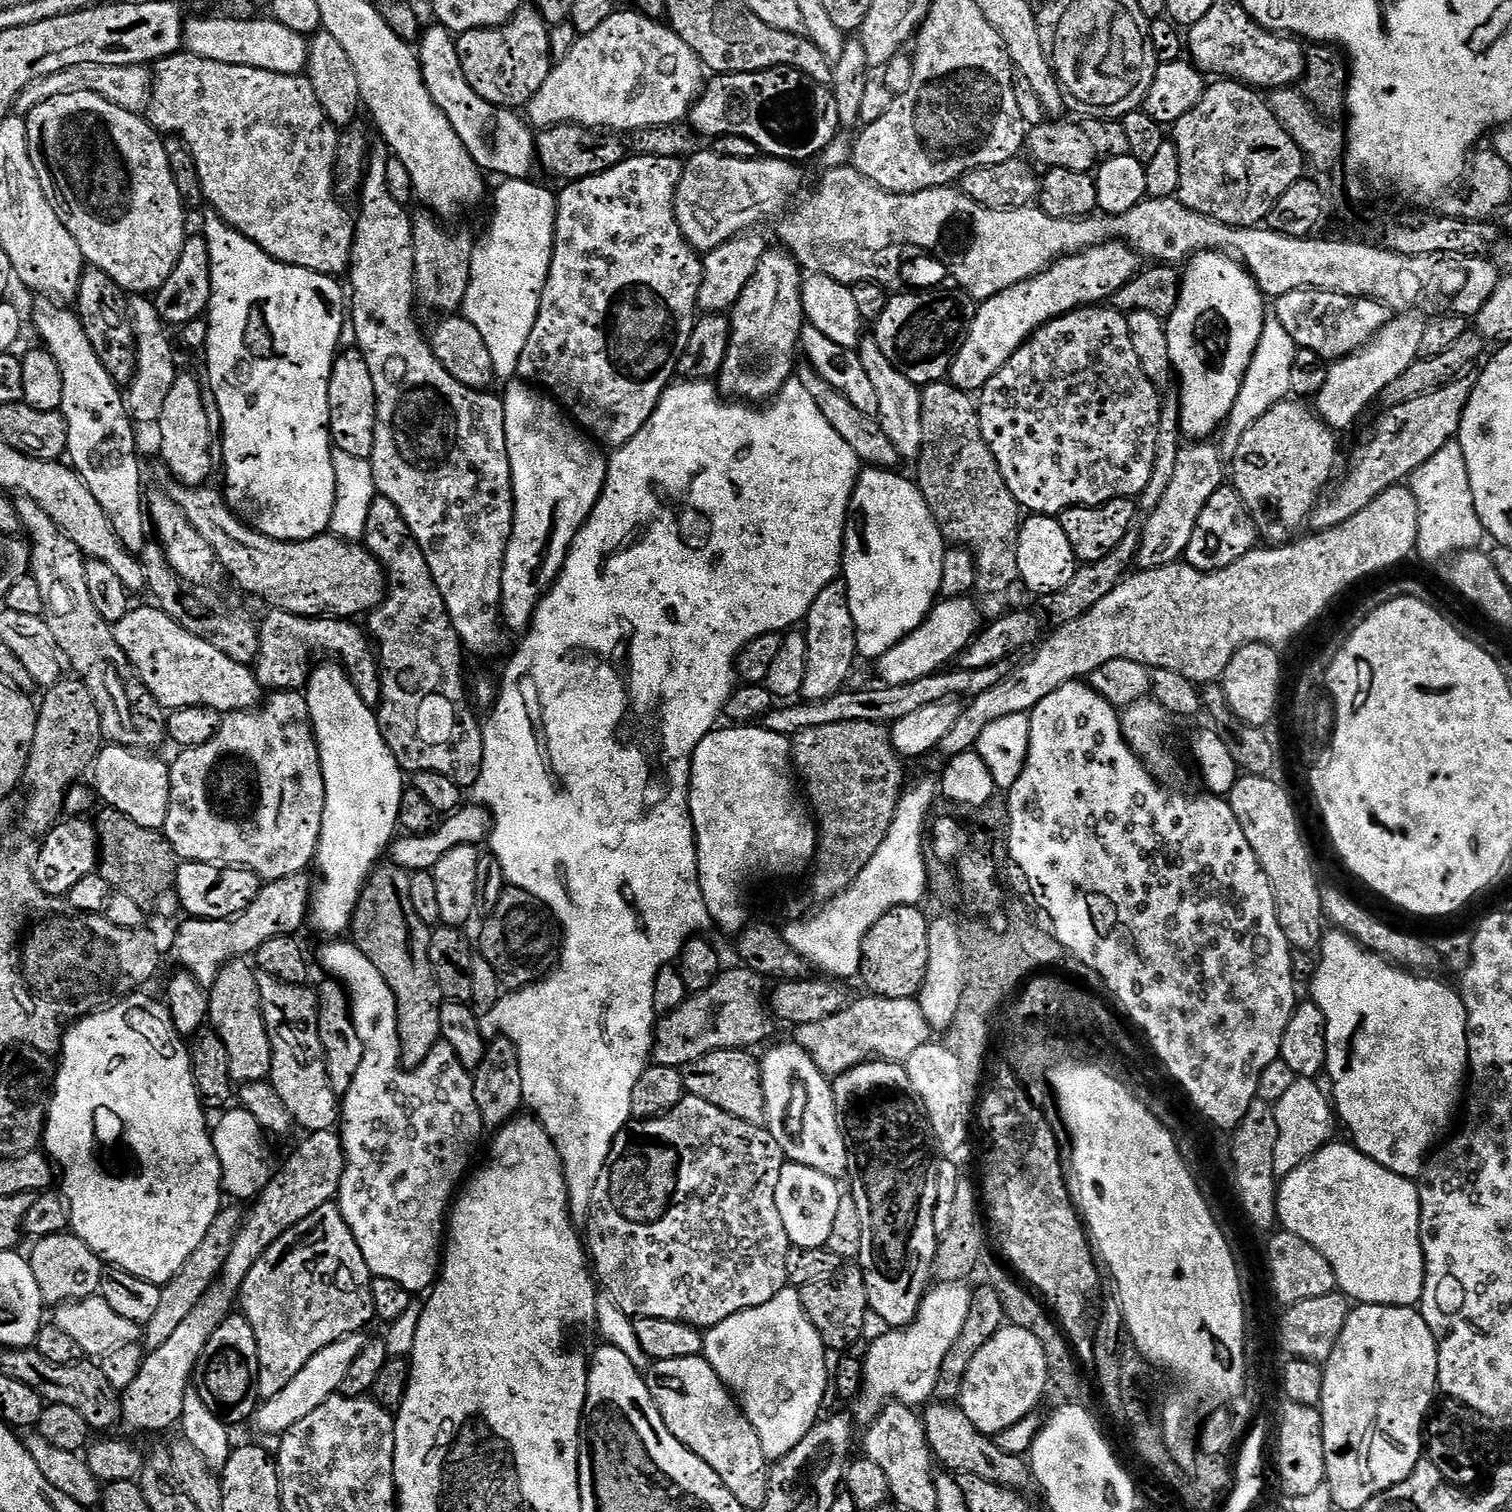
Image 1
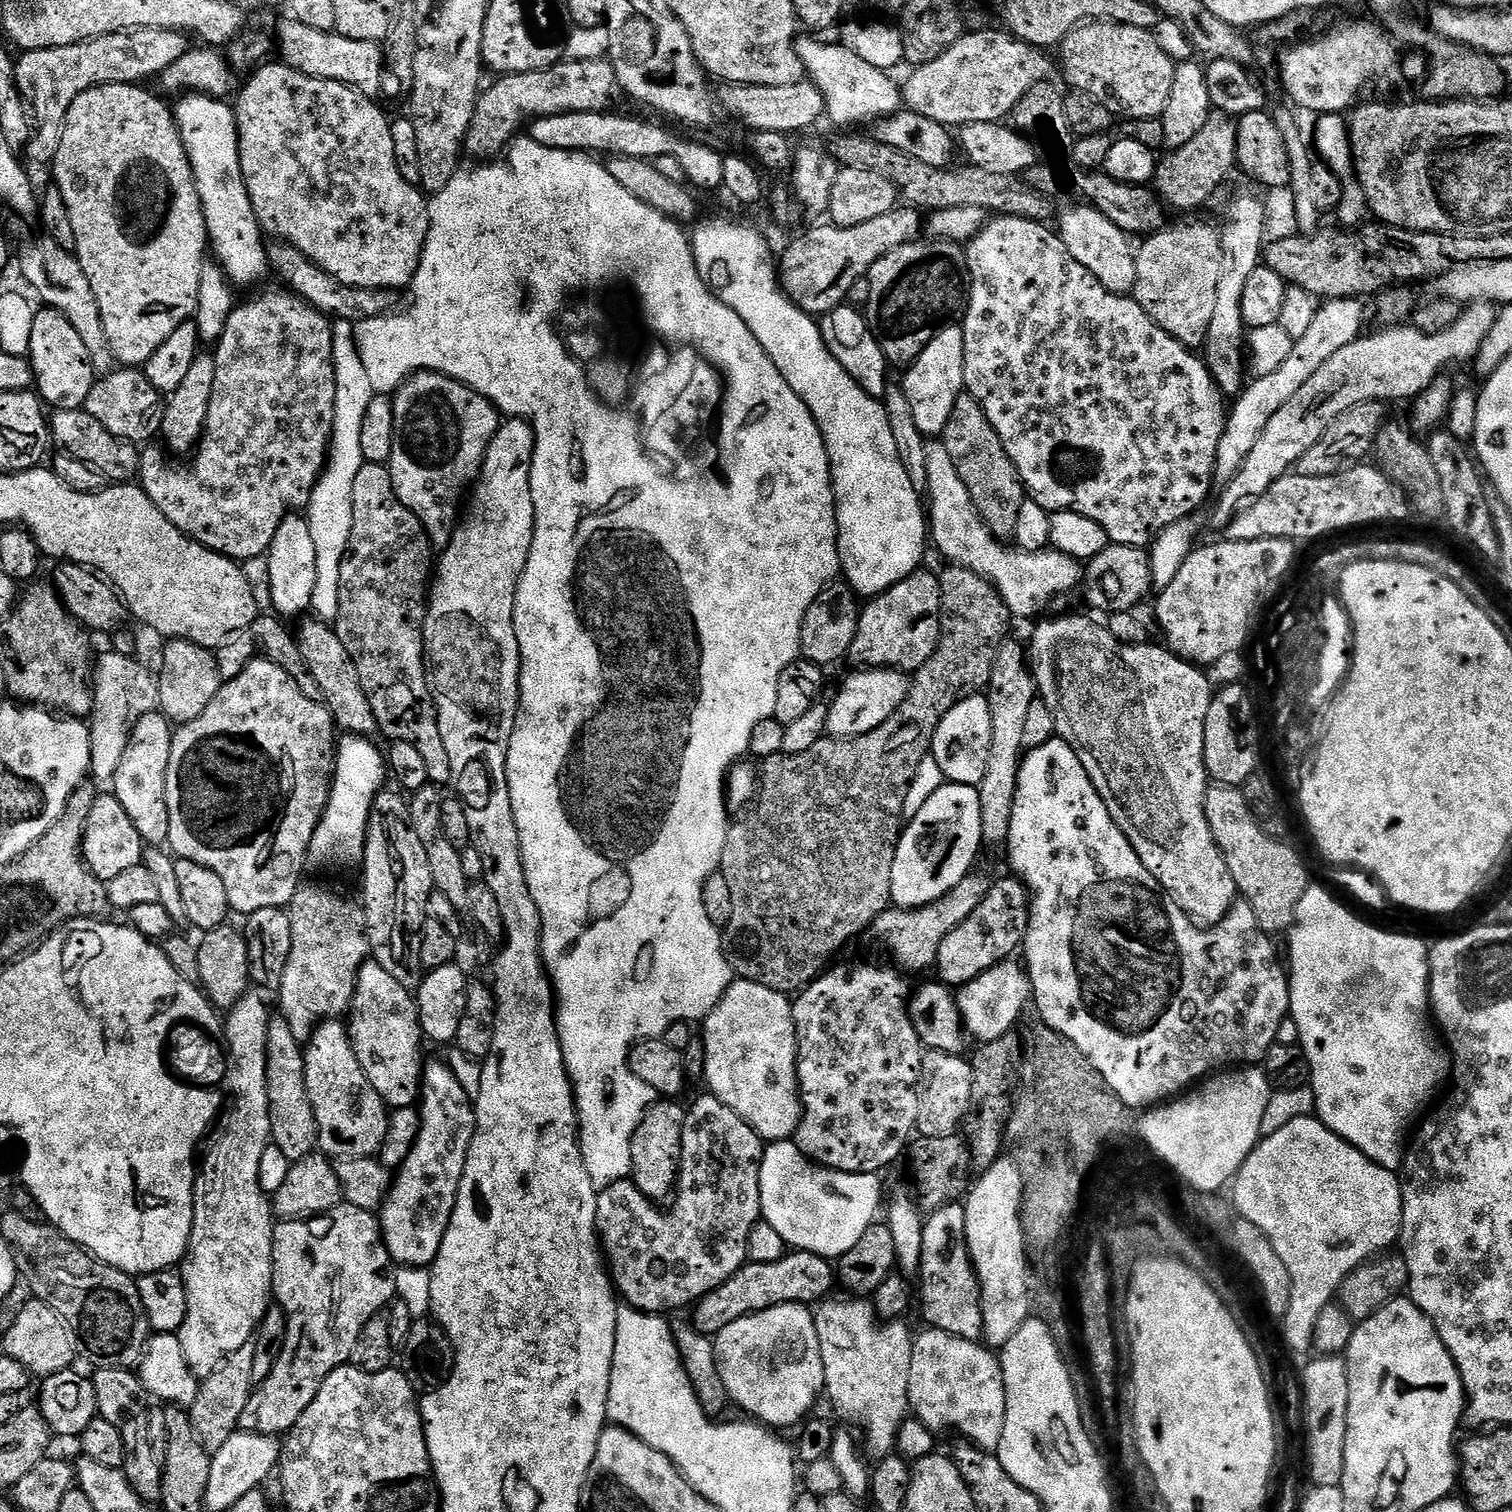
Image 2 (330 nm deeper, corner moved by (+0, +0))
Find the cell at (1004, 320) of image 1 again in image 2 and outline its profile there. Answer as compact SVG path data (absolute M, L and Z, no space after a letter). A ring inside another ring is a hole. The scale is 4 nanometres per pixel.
M949 326L940 329L917 360L907 365L905 372L908 373L905 374L904 380L902 379L902 387L906 402L910 402L914 422L925 438L943 437L950 414L954 411L954 404L965 391L965 362L964 329L960 326Z

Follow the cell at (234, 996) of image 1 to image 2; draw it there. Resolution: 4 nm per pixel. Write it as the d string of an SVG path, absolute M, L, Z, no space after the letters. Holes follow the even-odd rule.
M276 1014L268 1021L266 1034L266 1070L268 1071L268 1091L273 1100L270 1102L270 1130L272 1144L286 1154L291 1162L306 1158L317 1151L318 1126L314 1110L308 1101L306 1078L304 1077L305 1049L301 1041L290 1034L290 1026L284 1017Z

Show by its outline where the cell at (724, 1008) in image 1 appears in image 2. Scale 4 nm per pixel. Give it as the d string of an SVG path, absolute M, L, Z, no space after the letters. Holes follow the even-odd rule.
M973 870L966 878L962 878L962 882L958 882L958 886L954 886L954 890L938 898L938 902L921 908L889 907L888 911L873 922L871 935L876 935L888 947L889 954L896 959L894 964L897 969L905 973L924 972L935 965L938 950L942 950L942 942L946 942L950 933L958 926L962 926L962 922L966 922L966 918L970 918L970 914L974 914L978 906L982 906L993 883L993 877L990 878L979 870Z

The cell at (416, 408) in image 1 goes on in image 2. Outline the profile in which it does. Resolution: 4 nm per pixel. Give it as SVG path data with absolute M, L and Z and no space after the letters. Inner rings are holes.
M438 372L413 373L396 390L392 401L392 452L388 463L391 481L399 501L422 522L433 549L441 552L452 541L462 498L465 499L469 488L479 479L486 450L500 428L502 418L499 409L485 396Z

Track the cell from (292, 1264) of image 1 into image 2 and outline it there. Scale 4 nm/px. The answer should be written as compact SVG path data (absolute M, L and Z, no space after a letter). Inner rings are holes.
M341 1202L337 1208L324 1212L321 1216L310 1216L306 1220L285 1220L277 1223L272 1230L272 1295L275 1303L284 1312L288 1325L286 1326L286 1342L282 1346L282 1354L276 1359L276 1365L270 1370L265 1380L259 1381L258 1387L253 1391L250 1402L246 1402L246 1410L240 1415L241 1432L257 1432L263 1436L283 1437L292 1431L292 1428L306 1414L306 1406L318 1398L318 1390L322 1390L322 1382L334 1374L334 1370L345 1367L352 1359L354 1342L358 1342L358 1334L362 1334L362 1326L370 1322L370 1318L381 1315L396 1300L396 1268L388 1248L384 1244L384 1233L380 1231L380 1221L375 1215L358 1206Z

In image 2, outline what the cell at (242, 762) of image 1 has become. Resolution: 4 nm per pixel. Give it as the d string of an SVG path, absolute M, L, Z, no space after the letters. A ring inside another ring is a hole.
M251 660L242 670L242 674L238 674L238 678L221 683L214 702L210 702L210 706L206 706L206 710L202 710L202 714L198 714L194 722L179 725L172 733L170 766L166 770L166 810L170 814L170 830L166 844L171 855L182 860L198 862L198 866L206 866L206 870L214 870L214 874L222 878L222 886L226 886L228 906L233 913L251 914L267 908L287 909L296 889L301 887L300 875L303 874L304 868L306 869L308 847L314 838L314 830L324 818L324 807L328 805L328 796L332 793L337 747L338 736L334 731L333 718L325 705L320 700L306 698L306 694L302 694L292 675L273 660Z

